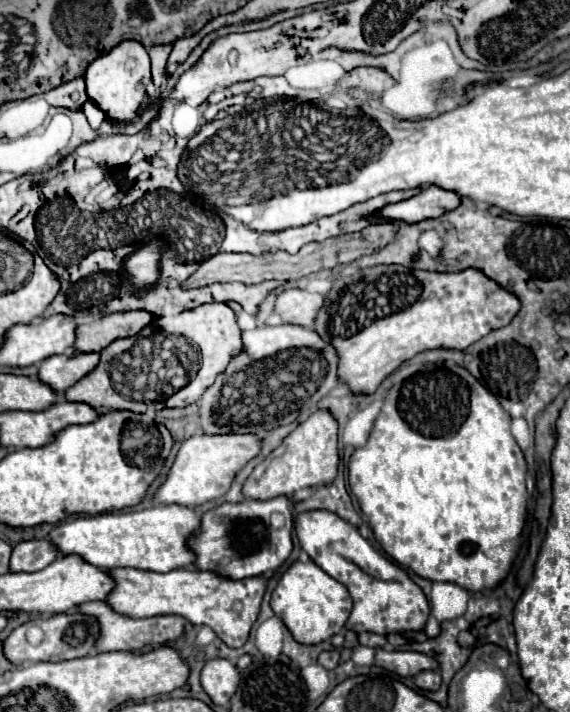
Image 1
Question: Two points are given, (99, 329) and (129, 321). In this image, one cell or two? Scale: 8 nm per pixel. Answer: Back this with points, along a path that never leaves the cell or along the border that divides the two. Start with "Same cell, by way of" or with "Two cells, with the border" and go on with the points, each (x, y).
Same cell, by way of (114, 320)

